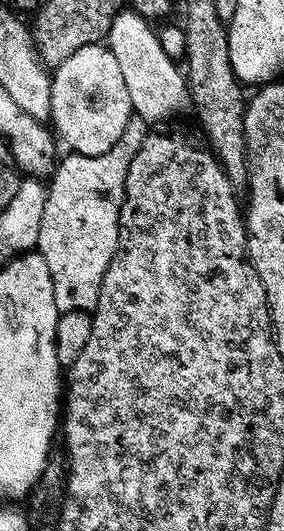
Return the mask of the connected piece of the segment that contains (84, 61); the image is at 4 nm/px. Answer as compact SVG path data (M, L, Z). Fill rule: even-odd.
M103 43L82 46L82 50L74 50L66 62L55 65L50 110L55 135L63 143L65 140L75 155L101 156L122 138L122 130L126 130L134 113L121 67L107 46Z

